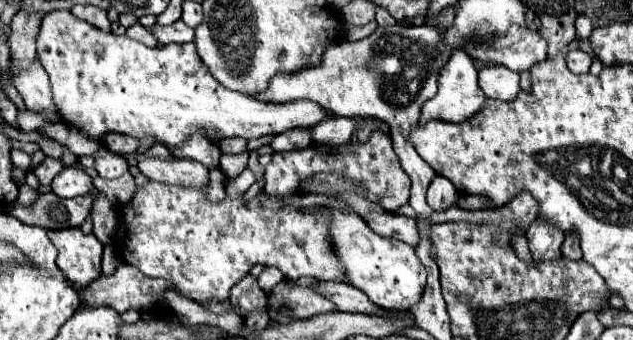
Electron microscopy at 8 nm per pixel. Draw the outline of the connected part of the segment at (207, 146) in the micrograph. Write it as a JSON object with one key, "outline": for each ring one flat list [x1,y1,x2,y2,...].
{"outline":[[192,134,176,150,170,148,170,152,176,152,176,158,198,160,198,162,206,164,206,168,218,168,218,160,222,156,220,148,214,148,212,142,206,142,206,136,196,136,196,134]]}

